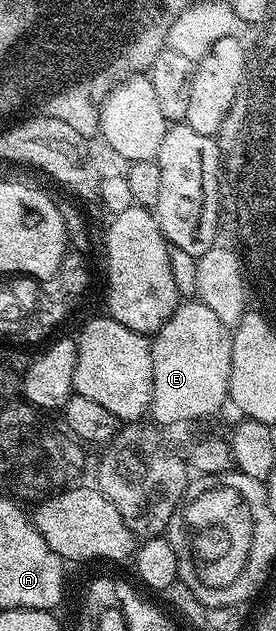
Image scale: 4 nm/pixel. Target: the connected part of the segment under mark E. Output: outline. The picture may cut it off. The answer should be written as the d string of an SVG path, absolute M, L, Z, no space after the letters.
M197 298L180 303L179 307L154 333L151 340L151 357L153 358L153 394L151 395L151 406L149 416L156 425L163 424L187 424L190 420L203 420L211 416L224 403L229 400L227 387L229 386L229 370L231 369L231 337L232 329L226 328Z

